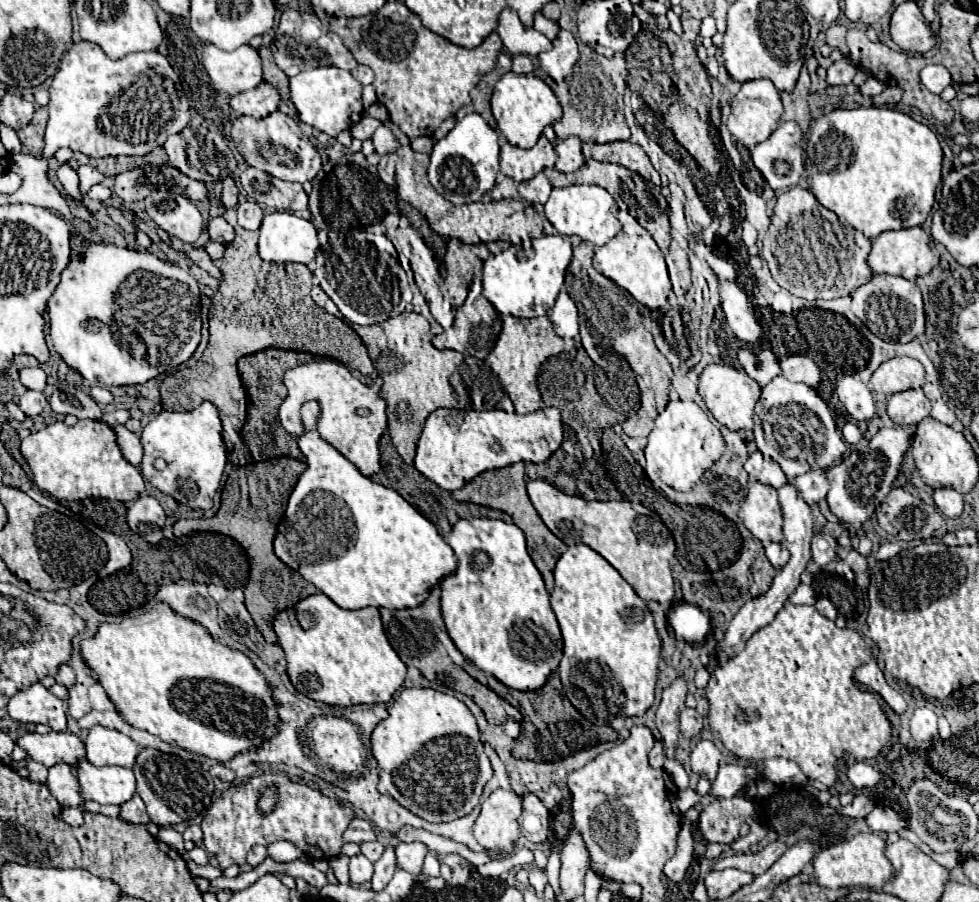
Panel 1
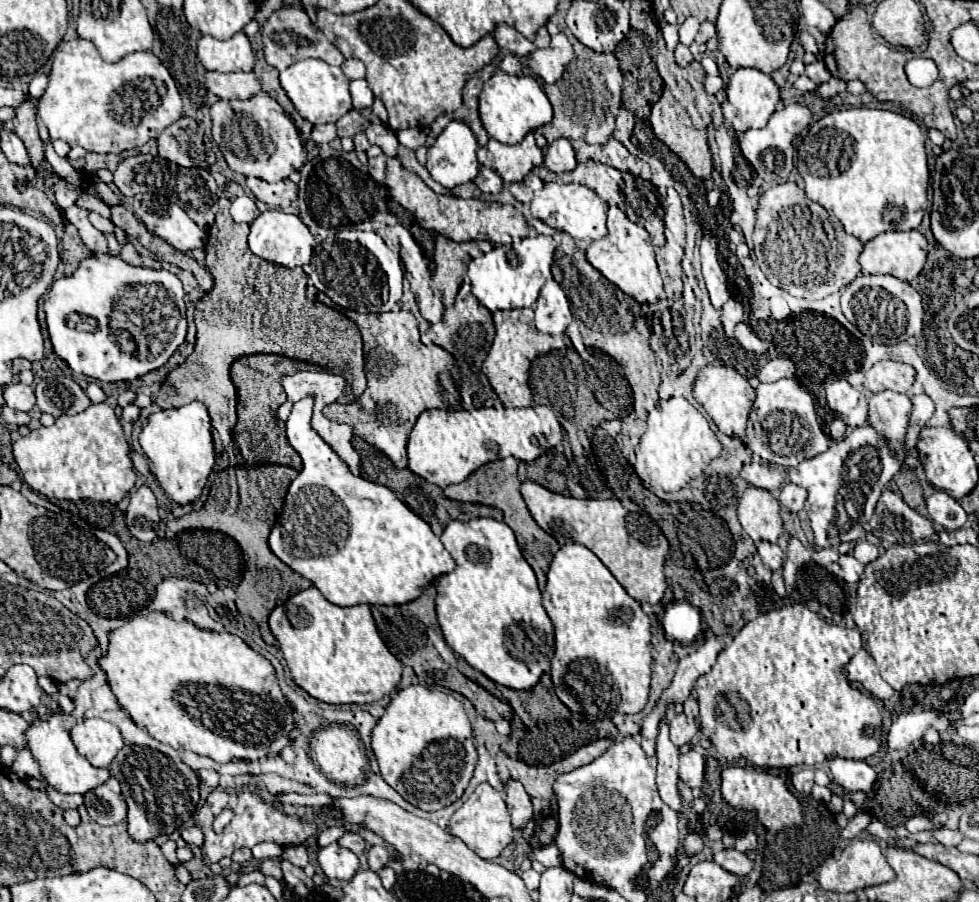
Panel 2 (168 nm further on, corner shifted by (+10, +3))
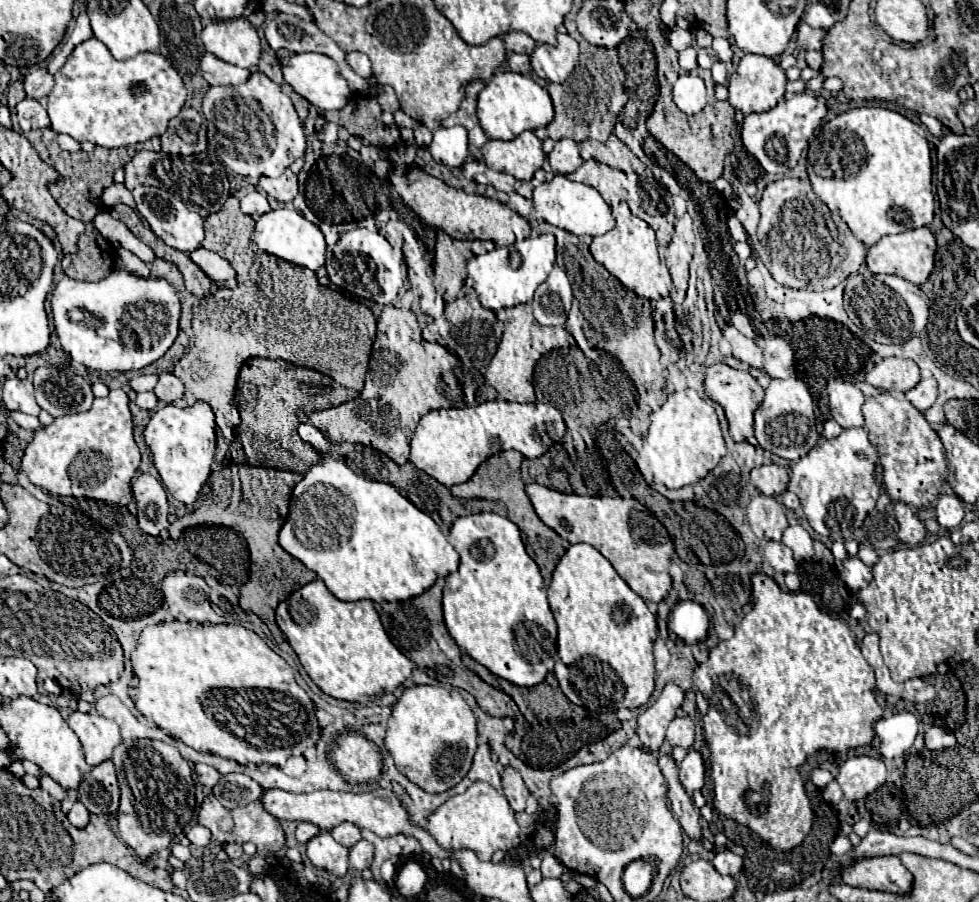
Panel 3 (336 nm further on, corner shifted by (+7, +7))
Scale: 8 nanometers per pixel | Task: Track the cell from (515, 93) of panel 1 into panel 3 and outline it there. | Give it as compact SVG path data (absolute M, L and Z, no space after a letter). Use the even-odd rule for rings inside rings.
M497 72L485 88L479 92L477 116L481 128L489 138L513 140L525 130L537 130L553 120L553 102L545 88L541 88L533 78L521 76L517 72Z

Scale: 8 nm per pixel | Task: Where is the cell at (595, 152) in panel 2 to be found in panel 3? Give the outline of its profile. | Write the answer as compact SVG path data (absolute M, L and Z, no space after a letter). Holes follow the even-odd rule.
M611 134L607 142L597 142L597 140L585 140L579 142L579 152L583 160L597 160L603 164L609 164L611 168L619 168L623 172L635 172L644 174L646 166L615 136Z

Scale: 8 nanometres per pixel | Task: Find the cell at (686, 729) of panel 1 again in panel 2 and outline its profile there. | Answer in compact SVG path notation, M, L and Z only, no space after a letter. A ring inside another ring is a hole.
M678 714L670 720L670 740L676 746L688 744L698 734L698 724L690 722L684 714Z

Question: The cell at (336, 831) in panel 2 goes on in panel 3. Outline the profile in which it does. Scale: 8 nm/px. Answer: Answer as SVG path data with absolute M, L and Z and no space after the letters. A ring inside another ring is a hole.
M301 822L301 824L297 826L295 836L297 836L297 840L299 840L299 842L309 842L313 836L319 836L321 832L325 832L325 830L317 828L317 826L315 826L315 824L311 824L311 822Z

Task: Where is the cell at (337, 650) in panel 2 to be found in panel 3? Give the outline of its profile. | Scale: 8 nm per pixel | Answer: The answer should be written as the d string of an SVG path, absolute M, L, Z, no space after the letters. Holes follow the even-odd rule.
M321 580L309 582L281 602L277 606L277 624L309 678L337 700L365 702L369 696L393 692L411 676L413 662L393 646L373 602L343 602Z

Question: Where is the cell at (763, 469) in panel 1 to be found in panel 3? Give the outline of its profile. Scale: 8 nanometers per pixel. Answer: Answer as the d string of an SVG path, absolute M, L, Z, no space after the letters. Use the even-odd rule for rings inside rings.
M765 464L751 470L751 482L759 488L759 492L767 496L777 496L787 490L789 474L785 468L775 464Z

